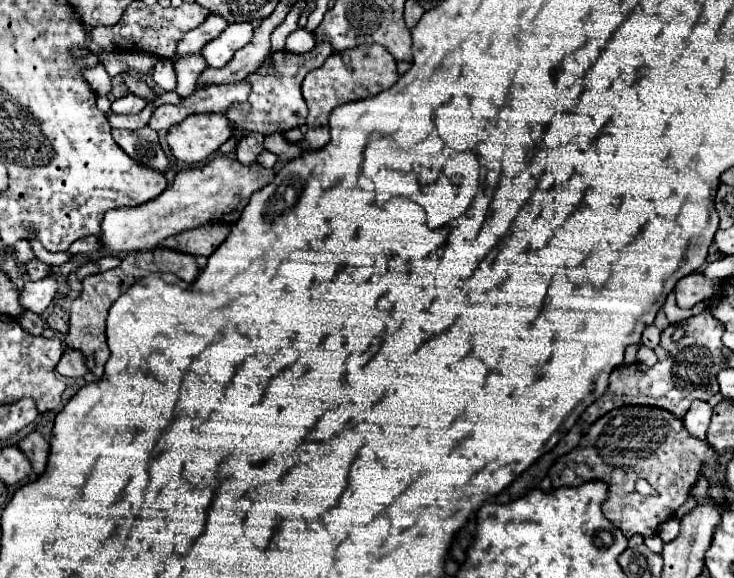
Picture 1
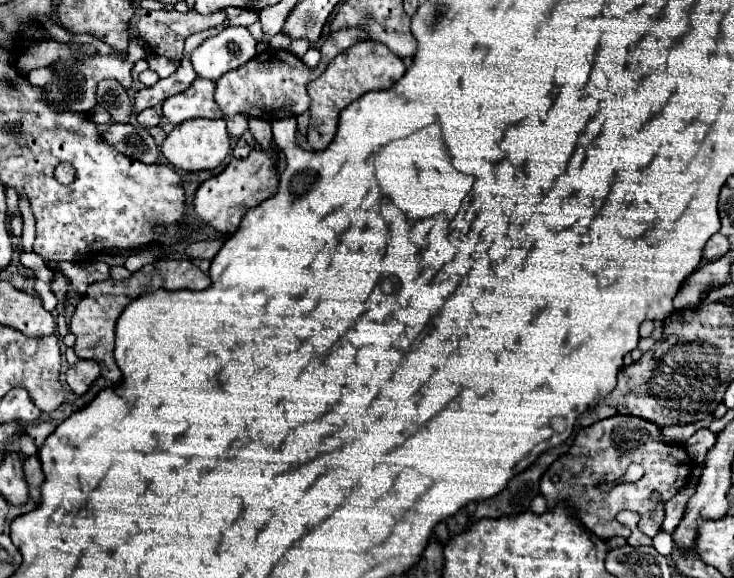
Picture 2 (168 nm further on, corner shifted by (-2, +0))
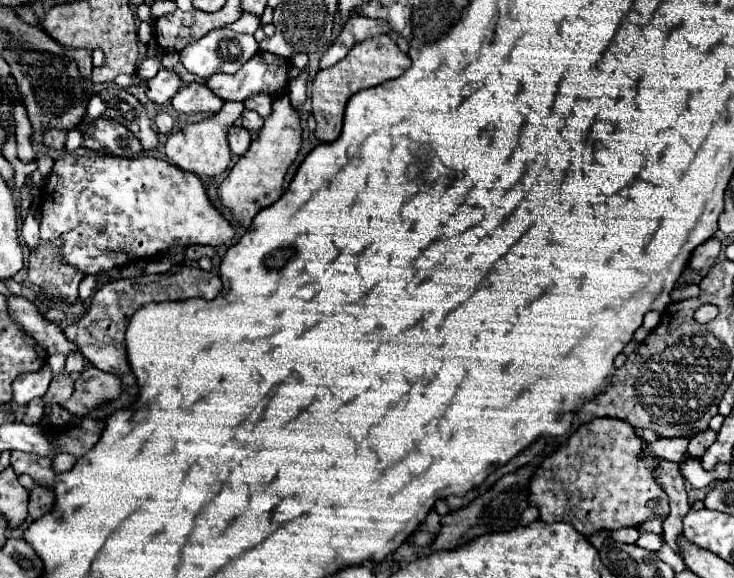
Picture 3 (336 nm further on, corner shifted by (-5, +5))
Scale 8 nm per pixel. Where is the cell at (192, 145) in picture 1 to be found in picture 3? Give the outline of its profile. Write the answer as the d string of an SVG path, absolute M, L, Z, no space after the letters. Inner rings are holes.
M229 101L223 105L223 109L217 115L203 119L199 123L191 123L177 133L171 133L165 143L165 153L169 161L183 171L193 171L195 175L207 175L207 177L221 175L231 163L231 151L229 151L225 135L227 135L227 129L241 117L243 109L245 109L243 103Z

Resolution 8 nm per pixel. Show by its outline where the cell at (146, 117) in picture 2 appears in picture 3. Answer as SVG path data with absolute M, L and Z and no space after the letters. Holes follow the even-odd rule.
M159 113L157 119L155 119L155 125L157 125L159 133L165 133L167 135L173 129L173 117L169 113Z

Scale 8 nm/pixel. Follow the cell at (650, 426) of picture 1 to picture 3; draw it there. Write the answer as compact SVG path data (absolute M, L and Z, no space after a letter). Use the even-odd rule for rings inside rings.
M597 419L581 425L565 445L561 445L551 457L547 457L533 473L529 483L529 505L539 509L539 519L545 523L563 521L573 525L581 535L589 537L595 531L615 531L623 527L639 527L651 515L667 515L669 501L663 489L653 477L657 457L643 455L645 441L633 433L633 427L621 419ZM657 499L659 505L649 509L649 501Z

